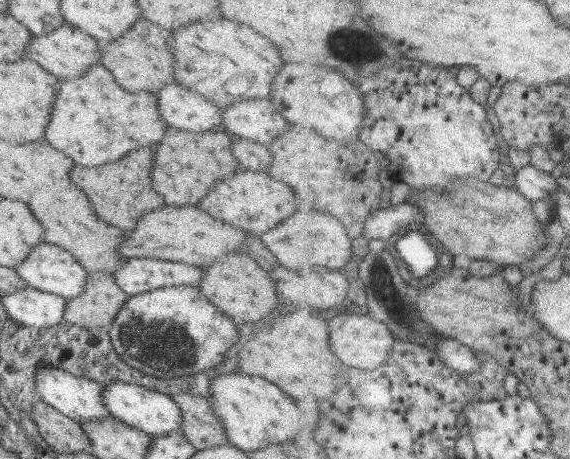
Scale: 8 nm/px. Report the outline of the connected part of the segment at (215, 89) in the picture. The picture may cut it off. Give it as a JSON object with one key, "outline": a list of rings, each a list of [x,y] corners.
{"outline":[[[229,19],[193,23],[193,25],[177,31],[173,35],[173,43],[168,43],[168,46],[174,55],[176,82],[192,91],[201,93],[204,97],[209,97],[209,100],[218,104],[220,108],[255,98],[271,98],[271,83],[283,65],[279,49],[273,45],[273,41],[269,41],[269,39],[261,37],[259,33],[255,33],[253,29],[239,25],[235,21],[229,21]]]}

